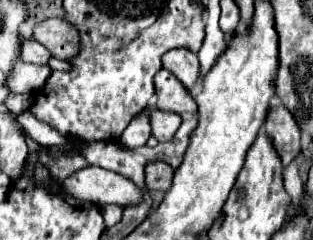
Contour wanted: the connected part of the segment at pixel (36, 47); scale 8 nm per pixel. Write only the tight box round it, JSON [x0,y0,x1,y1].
[16,39,52,65]

